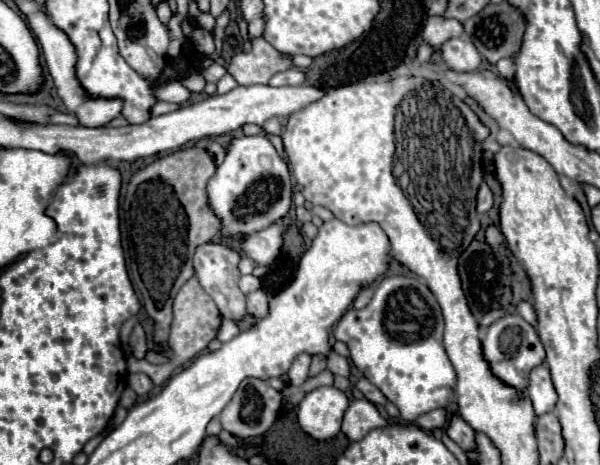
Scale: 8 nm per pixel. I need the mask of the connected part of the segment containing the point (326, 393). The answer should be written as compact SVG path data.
M322 386L304 396L298 406L298 422L306 434L316 440L334 438L340 432L342 416L348 408L348 396L334 388Z

